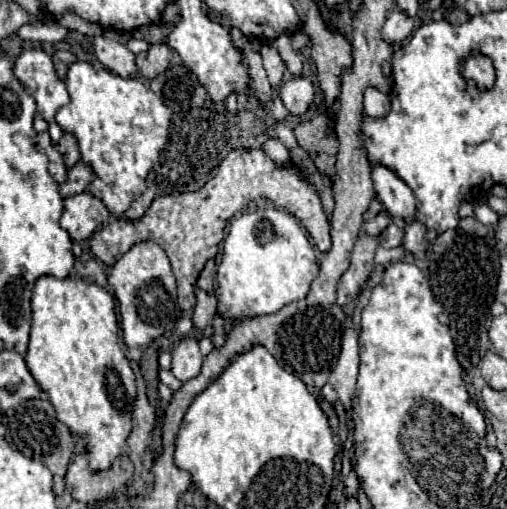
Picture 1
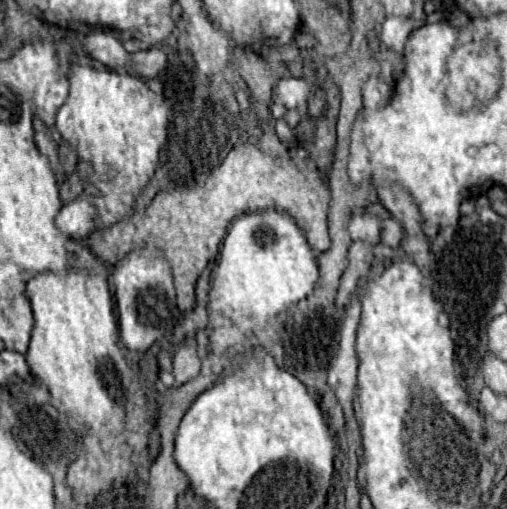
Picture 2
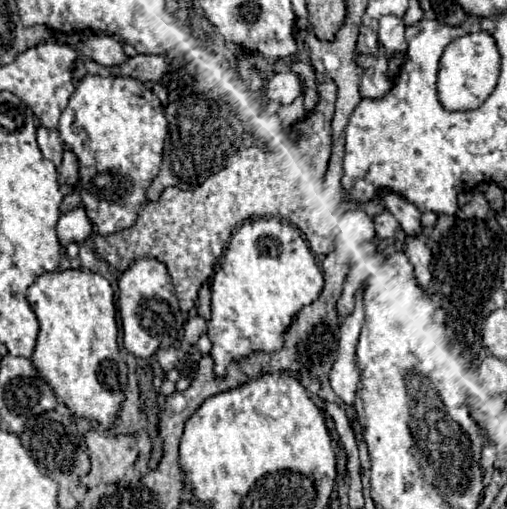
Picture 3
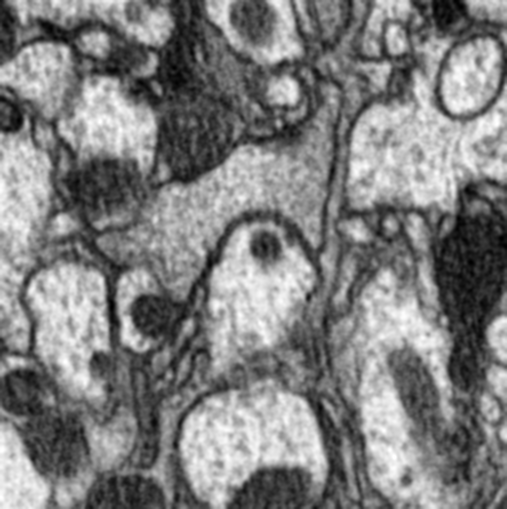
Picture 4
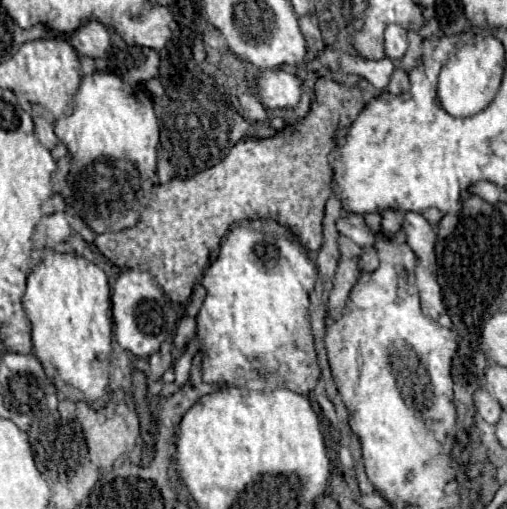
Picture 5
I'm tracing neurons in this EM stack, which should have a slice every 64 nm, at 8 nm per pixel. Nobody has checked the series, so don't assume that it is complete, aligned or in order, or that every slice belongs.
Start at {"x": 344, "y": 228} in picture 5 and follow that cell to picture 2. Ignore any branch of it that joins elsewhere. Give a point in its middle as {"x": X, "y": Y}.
{"x": 362, "y": 228}

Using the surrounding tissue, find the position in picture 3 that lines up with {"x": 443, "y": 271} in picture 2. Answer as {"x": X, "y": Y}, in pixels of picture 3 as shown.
{"x": 439, "y": 267}

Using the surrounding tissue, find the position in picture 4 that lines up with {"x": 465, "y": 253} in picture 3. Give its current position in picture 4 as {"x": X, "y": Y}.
{"x": 469, "y": 257}

